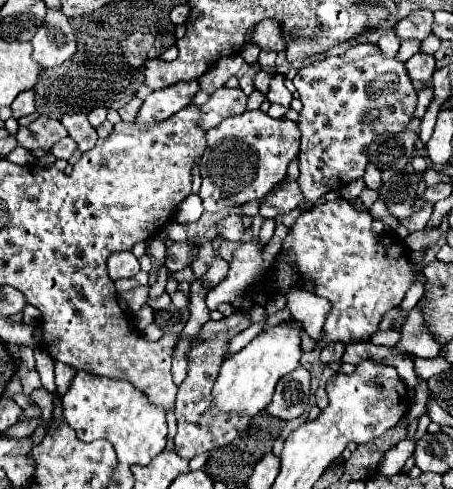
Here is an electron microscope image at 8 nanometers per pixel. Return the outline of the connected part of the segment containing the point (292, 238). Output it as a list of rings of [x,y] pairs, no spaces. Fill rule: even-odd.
[[[344,198],[302,210],[282,250],[294,250],[302,280],[312,278],[316,294],[330,300],[332,310],[322,334],[328,342],[368,342],[384,312],[400,306],[410,284],[418,278],[424,282],[420,268],[406,258],[404,244],[394,234],[374,234],[372,216],[358,212]]]

